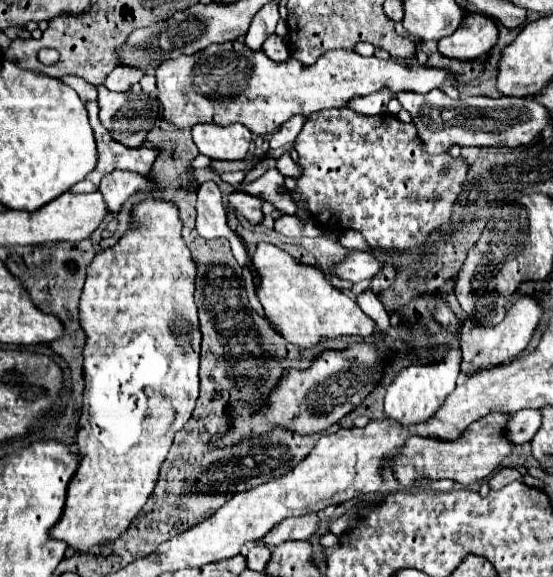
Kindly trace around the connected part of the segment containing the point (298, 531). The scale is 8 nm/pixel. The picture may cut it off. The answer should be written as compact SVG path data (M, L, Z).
M317 513L295 519L283 519L283 523L279 523L279 527L275 527L275 531L271 531L271 535L267 535L267 539L261 541L275 547L289 539L311 539L319 529L319 523L321 519L317 517Z

